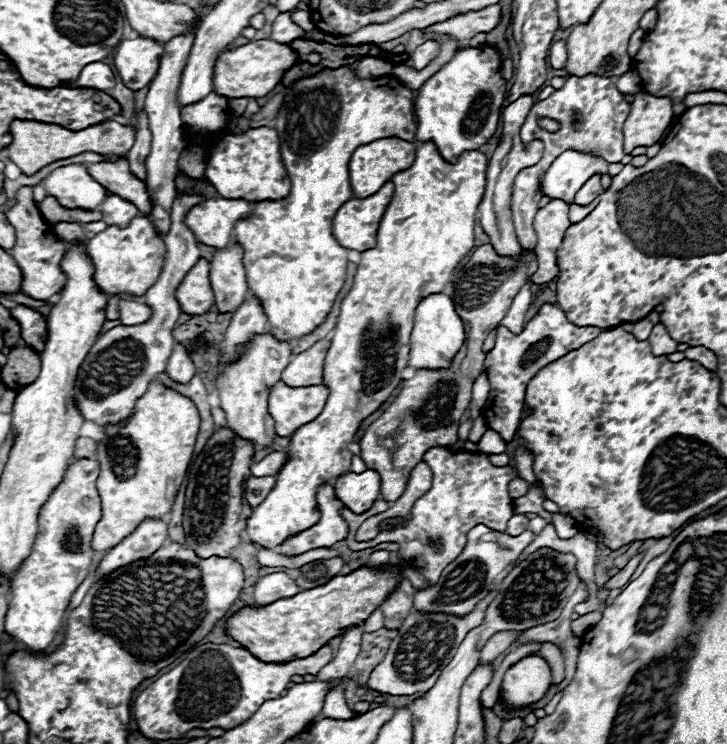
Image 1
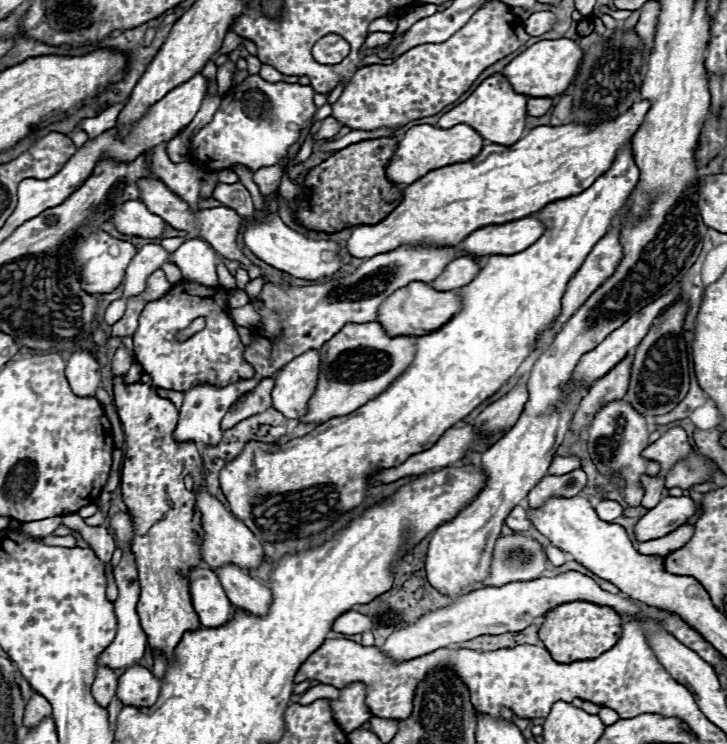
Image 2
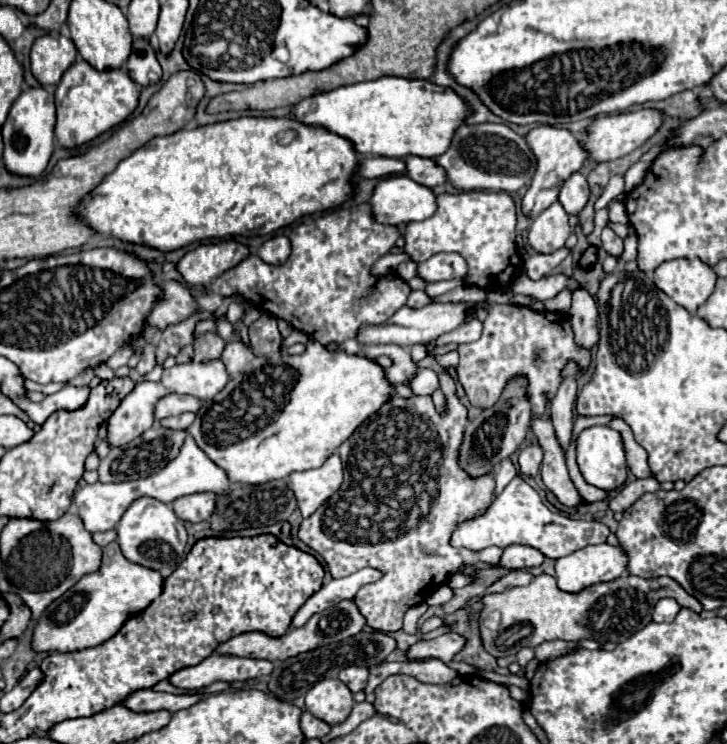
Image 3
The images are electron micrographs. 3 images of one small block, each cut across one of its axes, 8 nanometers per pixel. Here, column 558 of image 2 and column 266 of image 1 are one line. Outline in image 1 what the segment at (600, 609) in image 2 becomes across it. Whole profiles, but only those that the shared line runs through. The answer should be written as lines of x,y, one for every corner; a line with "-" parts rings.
358,568
348,576
336,576
324,586
300,592
292,598
280,598
268,606
244,606
226,620
224,630
262,662
290,662
306,658
320,650
330,638
362,624
394,590
398,576
400,572

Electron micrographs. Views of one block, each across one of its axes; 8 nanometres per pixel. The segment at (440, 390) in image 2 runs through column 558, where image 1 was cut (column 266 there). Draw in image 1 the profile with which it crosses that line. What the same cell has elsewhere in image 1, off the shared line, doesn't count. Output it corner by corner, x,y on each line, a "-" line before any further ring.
340,66
336,70
324,68
318,74
298,78
288,86
284,104
278,110
274,130
280,138
280,154
284,168
290,178
290,194
282,200
262,200
252,202
252,216
240,218
234,226
236,240
244,246
244,268
248,288
264,302
264,312
268,314
268,324
276,338
294,340
310,334
326,320
336,294
346,280
346,248
342,248
332,236
332,218
336,210
352,198
348,162
356,146
364,142
374,142
376,138
404,138
414,140
416,136
416,114
414,114
414,94
398,78
358,78
354,68

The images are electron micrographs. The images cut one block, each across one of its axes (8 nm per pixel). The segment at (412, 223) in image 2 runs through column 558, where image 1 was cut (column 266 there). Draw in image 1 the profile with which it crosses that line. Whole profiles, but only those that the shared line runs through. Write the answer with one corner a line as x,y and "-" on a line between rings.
268,126
248,128
242,134
222,136
208,158
206,178
224,198
242,198
248,202
280,200
290,194
290,180
280,158
278,132

